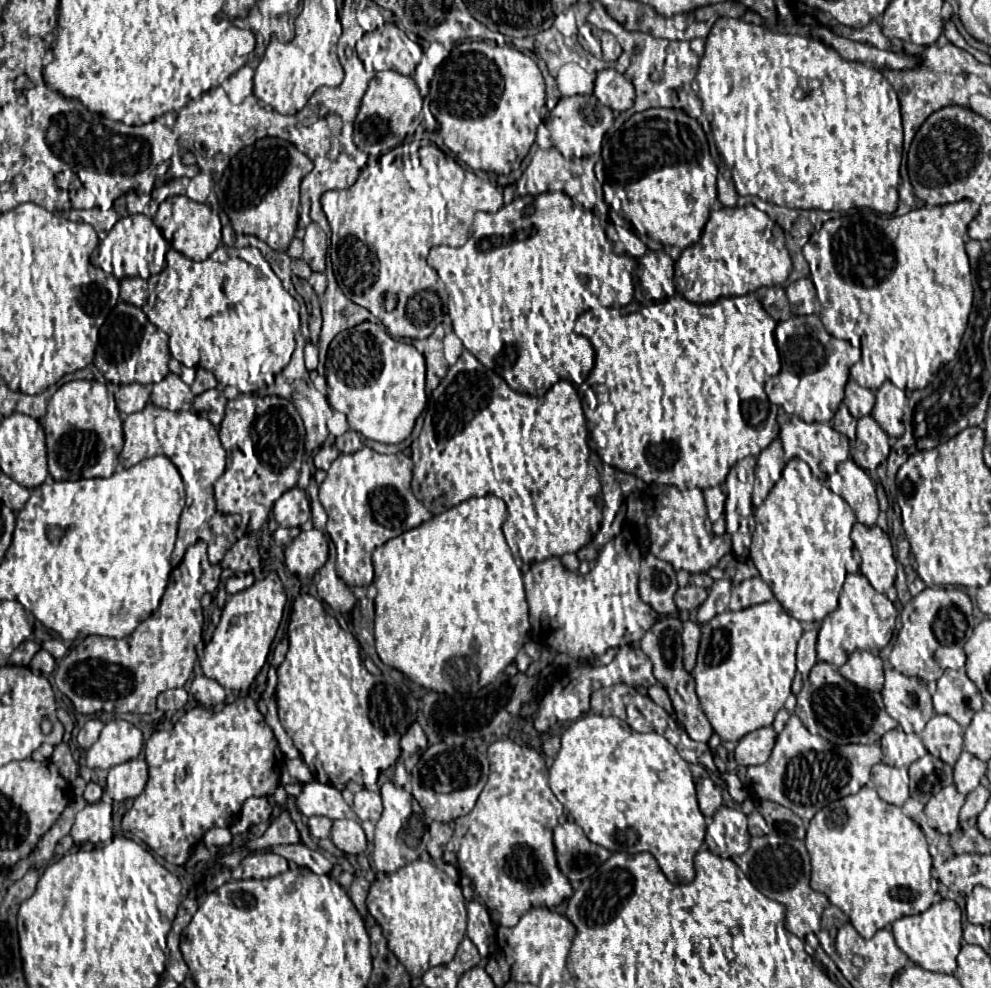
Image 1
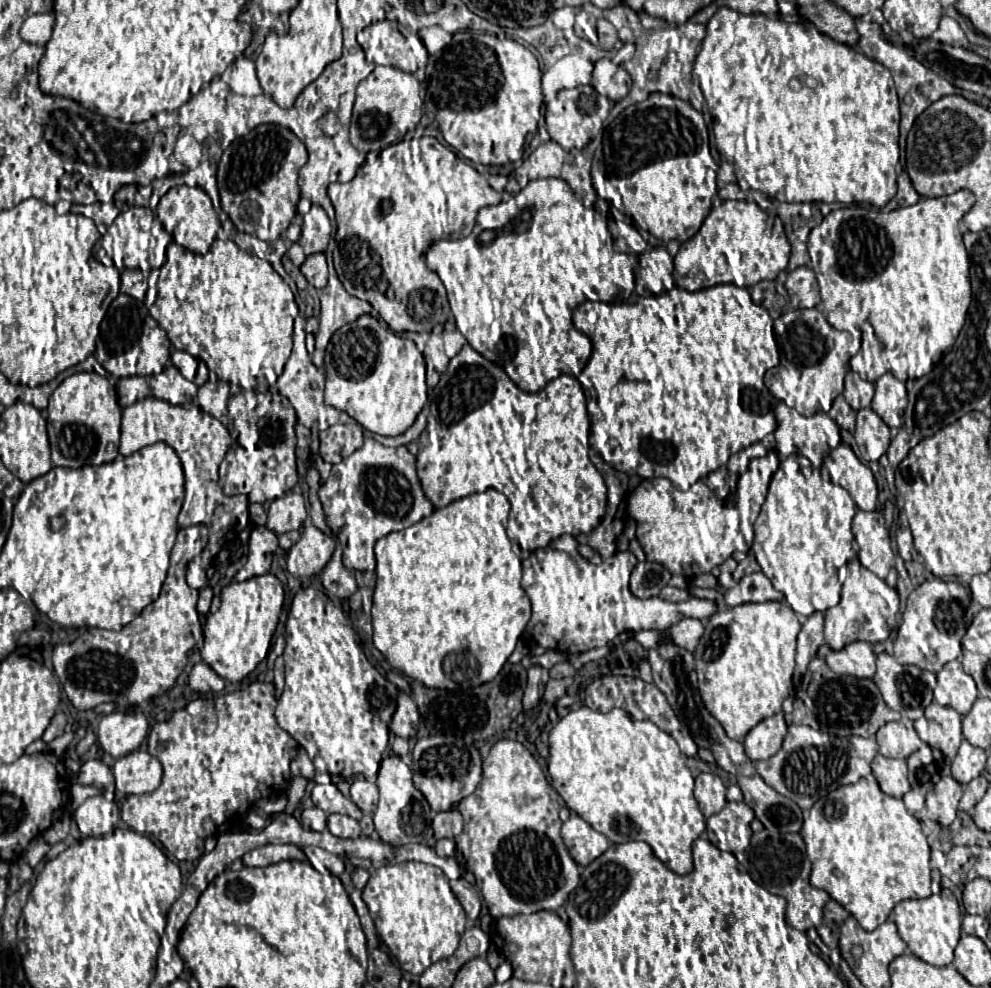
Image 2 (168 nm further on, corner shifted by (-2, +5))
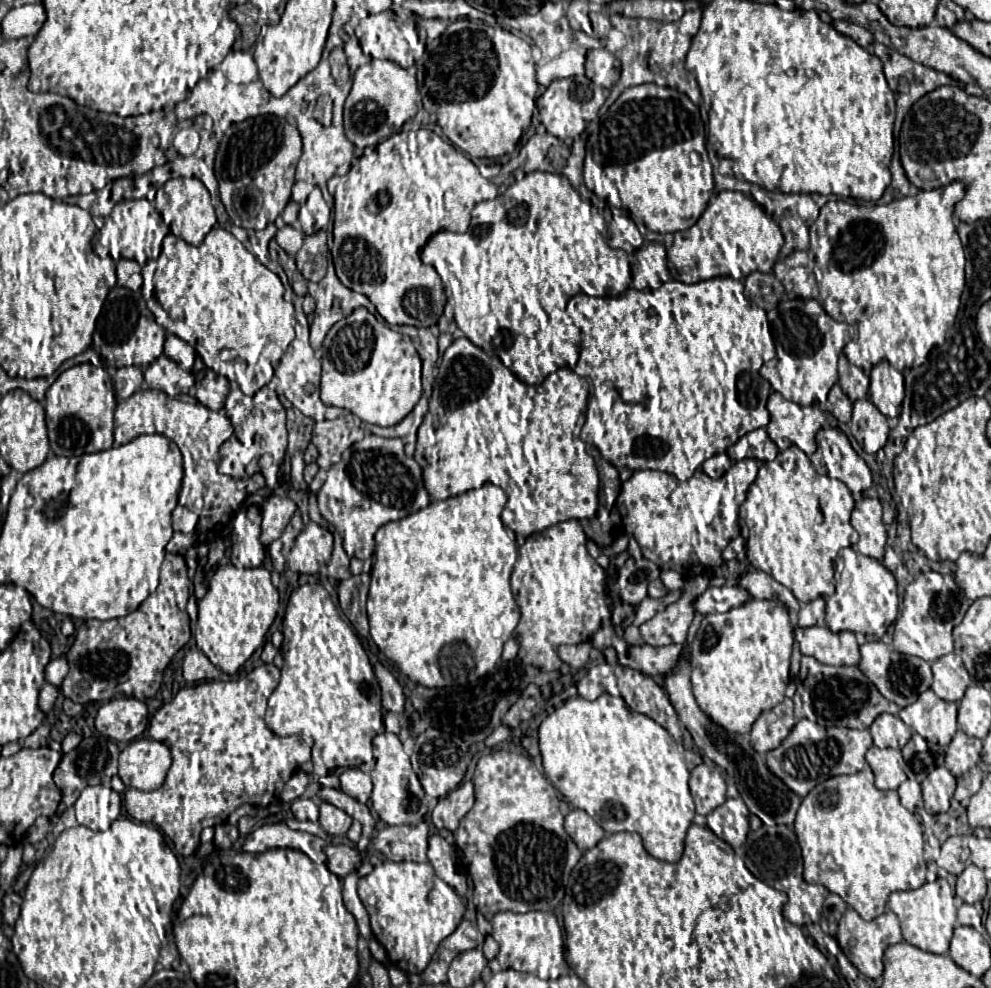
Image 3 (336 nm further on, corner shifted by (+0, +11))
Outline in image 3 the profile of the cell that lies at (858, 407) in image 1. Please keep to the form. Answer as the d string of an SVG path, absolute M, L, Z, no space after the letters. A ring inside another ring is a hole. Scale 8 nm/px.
M844 354L840 356L840 362L838 362L838 374L840 374L838 384L848 394L848 398L852 402L860 400L860 398L866 398L866 394L868 394L868 376L862 372L862 368L850 364Z

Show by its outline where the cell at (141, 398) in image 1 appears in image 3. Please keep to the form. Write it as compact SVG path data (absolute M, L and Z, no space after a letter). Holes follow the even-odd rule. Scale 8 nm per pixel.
M128 366L128 368L118 368L118 372L114 374L114 392L118 400L126 400L130 398L134 392L140 390L144 382L142 370L138 366Z

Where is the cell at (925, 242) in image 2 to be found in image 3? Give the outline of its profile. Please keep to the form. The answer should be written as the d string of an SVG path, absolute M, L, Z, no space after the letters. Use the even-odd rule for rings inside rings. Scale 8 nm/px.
M952 182L884 205L862 206L850 200L830 200L809 227L809 249L815 256L813 272L822 274L817 280L818 302L834 320L857 326L858 334L844 346L844 354L867 375L882 360L888 360L898 370L924 364L930 350L944 342L946 330L955 323L964 290L966 260L960 238L954 232L952 212L962 196L964 184Z

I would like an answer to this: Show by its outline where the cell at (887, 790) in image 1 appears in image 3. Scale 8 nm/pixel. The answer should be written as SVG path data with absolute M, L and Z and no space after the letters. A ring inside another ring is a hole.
M872 746L866 752L866 762L874 772L878 790L896 790L906 780L900 760L902 760L902 754L900 750L894 750L894 748Z

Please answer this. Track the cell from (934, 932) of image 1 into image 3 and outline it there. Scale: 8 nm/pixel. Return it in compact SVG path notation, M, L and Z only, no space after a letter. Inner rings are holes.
M942 878L936 882L926 882L916 890L904 890L904 892L892 892L888 898L888 908L900 918L902 924L902 936L908 944L932 952L932 954L946 954L952 930L956 924L956 904L954 904L954 892L950 884Z

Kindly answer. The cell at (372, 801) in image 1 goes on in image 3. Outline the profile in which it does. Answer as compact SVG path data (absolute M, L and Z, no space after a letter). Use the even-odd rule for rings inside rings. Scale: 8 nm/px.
M348 768L340 774L340 790L352 796L354 800L366 804L372 794L372 780L360 768Z

